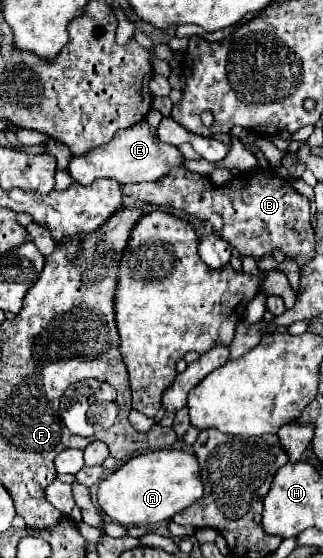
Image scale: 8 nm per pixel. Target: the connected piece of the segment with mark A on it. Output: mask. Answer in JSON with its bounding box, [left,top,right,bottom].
[98,449,202,527]

